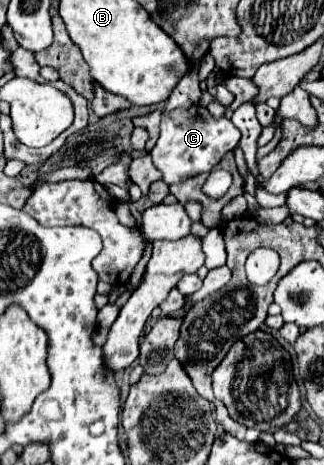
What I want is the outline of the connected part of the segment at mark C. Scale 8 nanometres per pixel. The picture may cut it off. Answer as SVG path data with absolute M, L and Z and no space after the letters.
M192 106L188 110L174 110L162 118L160 138L150 154L154 166L162 172L162 180L172 186L202 172L212 172L220 158L230 152L238 144L238 140L240 130L228 118L214 120L206 108Z

